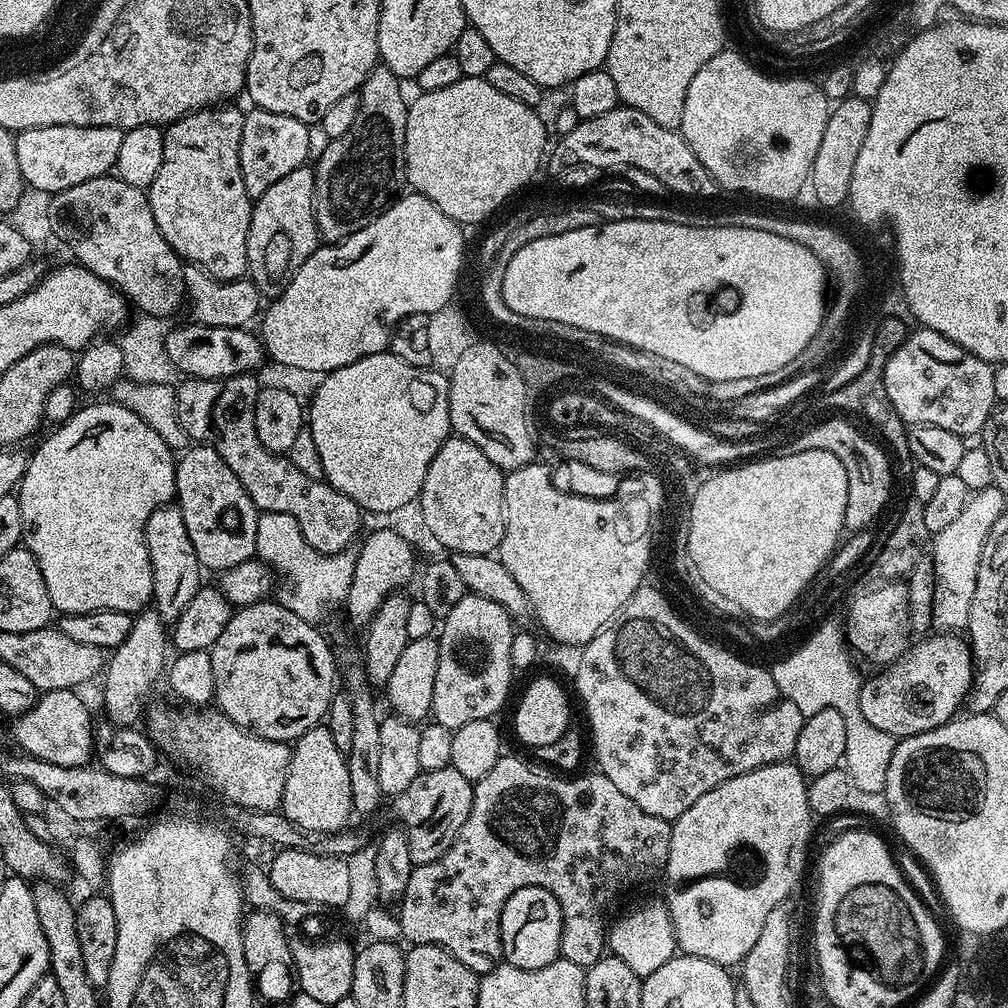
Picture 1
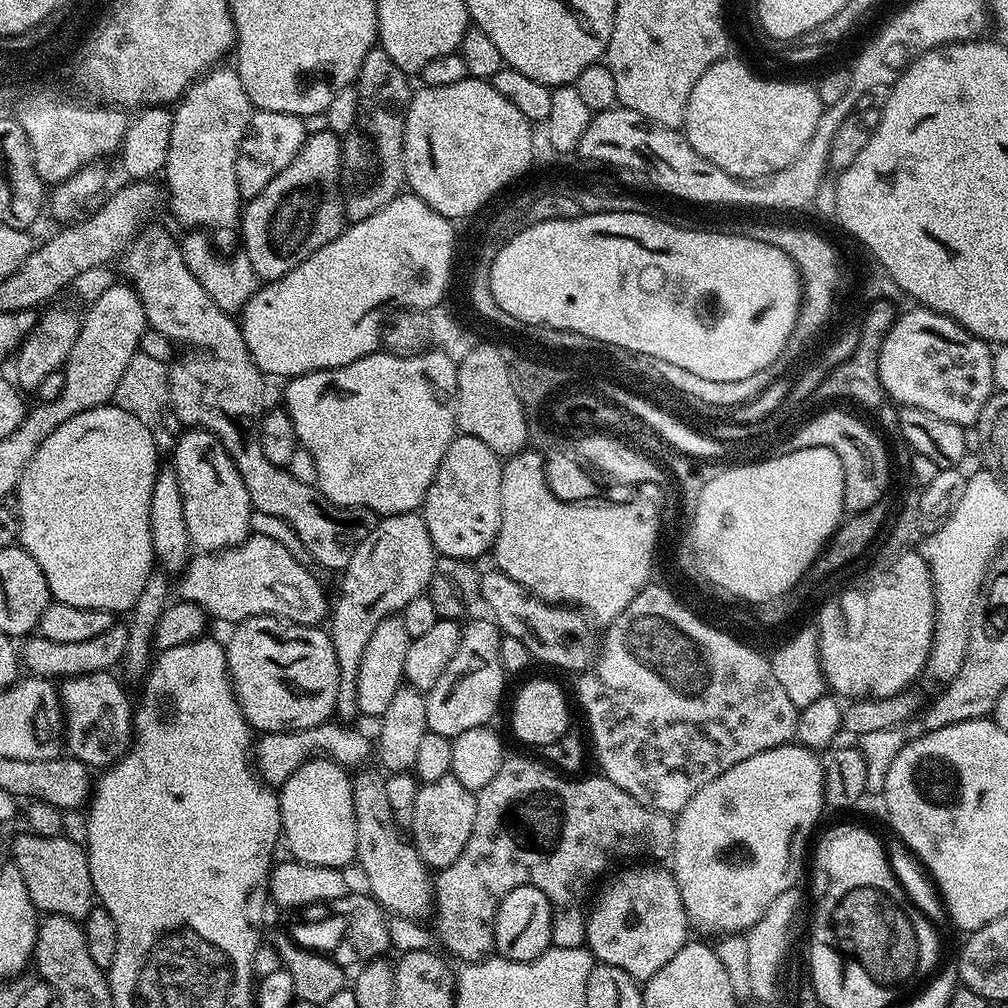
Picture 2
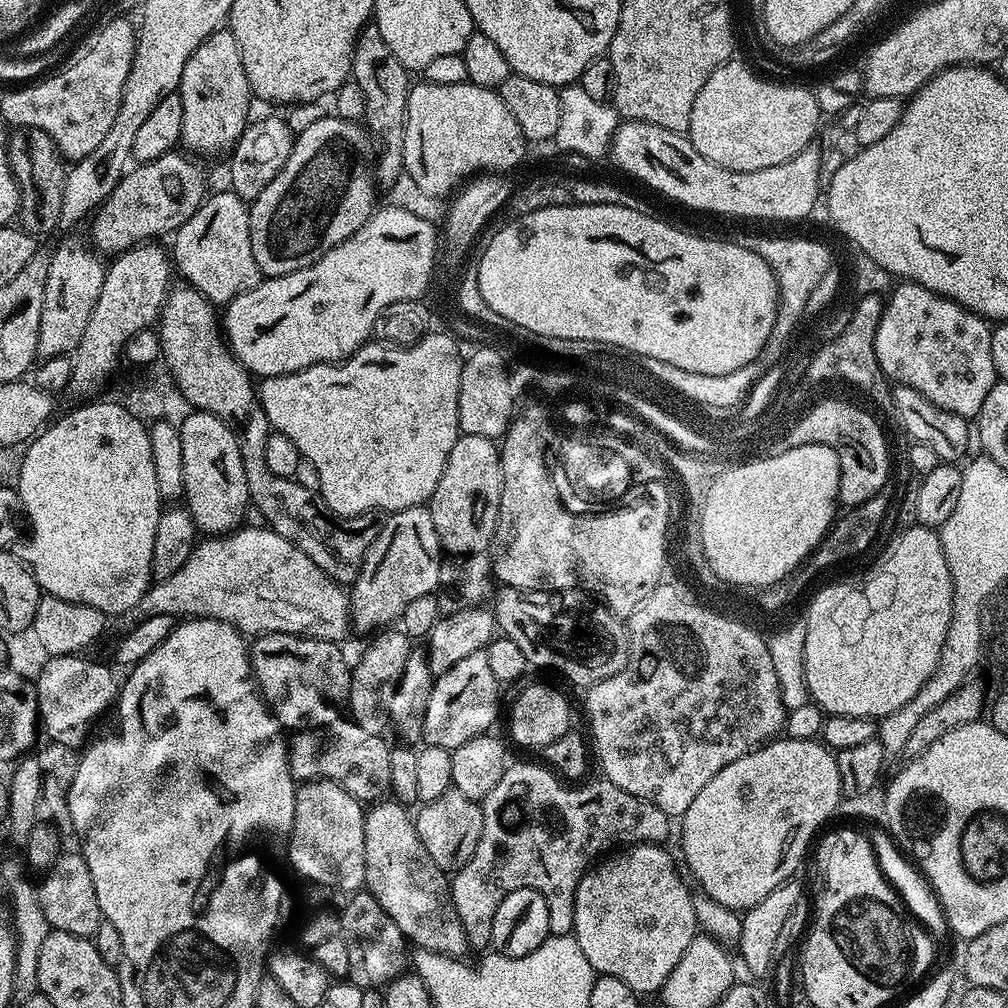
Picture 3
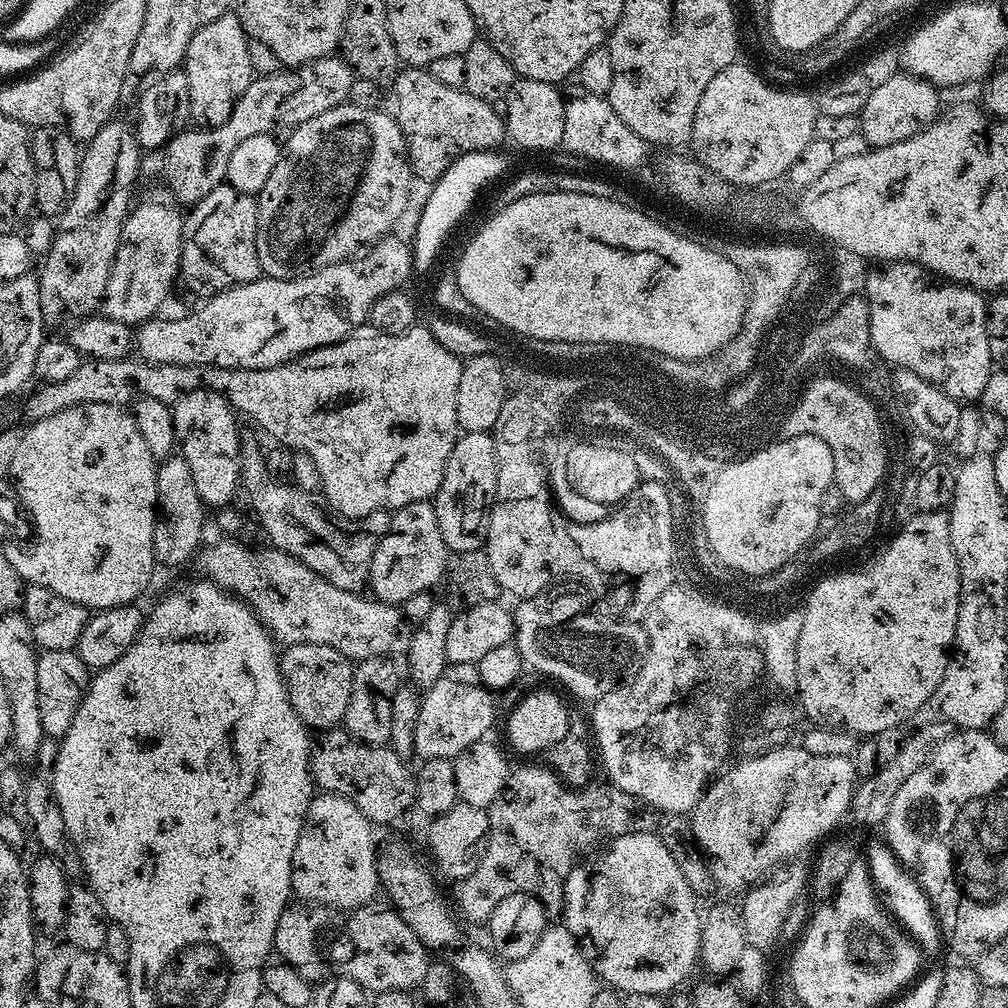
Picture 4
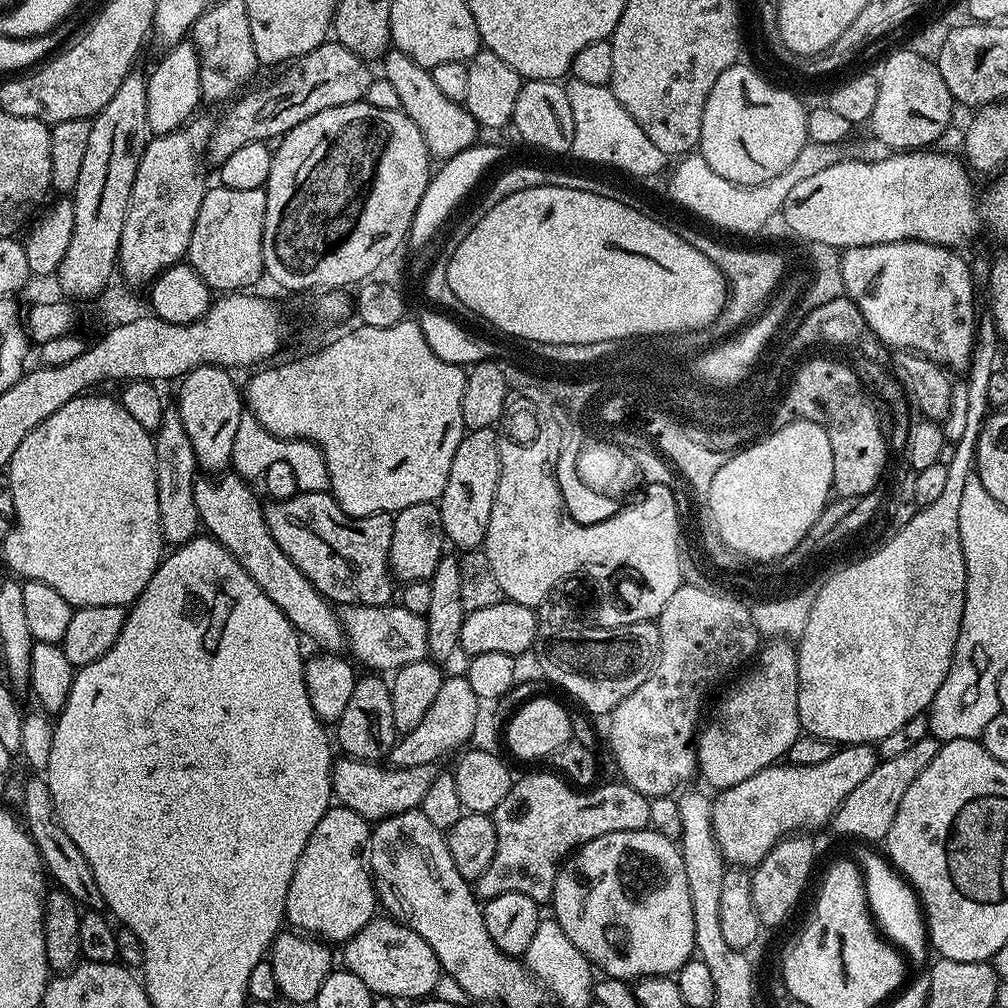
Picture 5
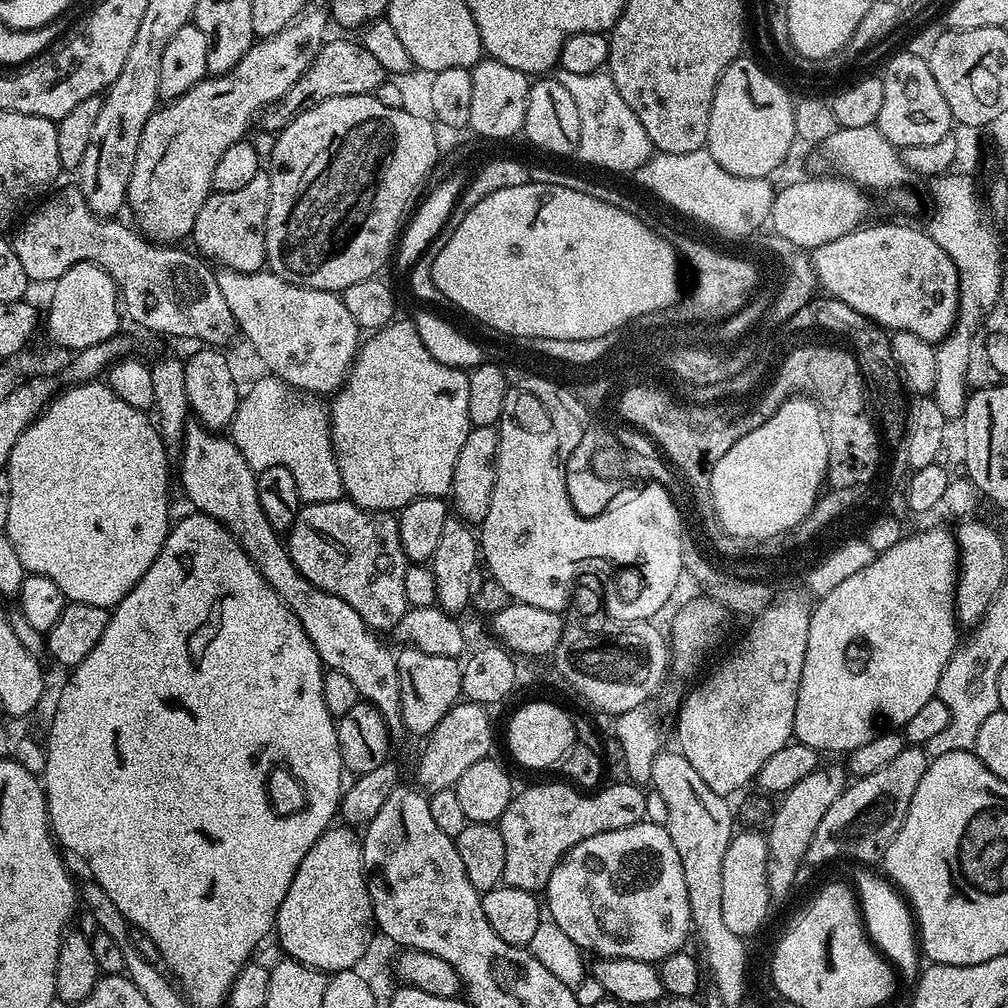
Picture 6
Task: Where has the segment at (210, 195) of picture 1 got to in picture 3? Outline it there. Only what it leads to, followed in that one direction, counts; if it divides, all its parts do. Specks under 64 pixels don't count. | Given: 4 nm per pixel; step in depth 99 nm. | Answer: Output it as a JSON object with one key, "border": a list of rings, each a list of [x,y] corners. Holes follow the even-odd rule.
{"border":[[[211,32],[200,43],[198,50],[188,55],[188,61],[182,70],[178,95],[182,102],[180,139],[189,153],[205,158],[204,156],[216,156],[219,152],[227,153],[235,148],[237,140],[250,123],[250,89],[246,70],[242,70],[242,54],[238,54],[238,42],[234,42],[232,32]]]}

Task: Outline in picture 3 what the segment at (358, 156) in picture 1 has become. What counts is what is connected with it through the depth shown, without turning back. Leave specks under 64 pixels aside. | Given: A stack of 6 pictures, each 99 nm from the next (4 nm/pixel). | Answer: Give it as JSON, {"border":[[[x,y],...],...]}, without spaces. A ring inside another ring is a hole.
{"border":[[[365,26],[356,39],[352,55],[351,79],[362,86],[362,94],[366,94],[366,110],[363,123],[373,137],[384,145],[379,145],[378,155],[374,160],[374,180],[377,185],[388,188],[404,172],[404,127],[406,126],[406,110],[408,109],[408,90],[410,73],[408,69],[394,58],[394,50],[386,46],[386,38],[374,26]]]}

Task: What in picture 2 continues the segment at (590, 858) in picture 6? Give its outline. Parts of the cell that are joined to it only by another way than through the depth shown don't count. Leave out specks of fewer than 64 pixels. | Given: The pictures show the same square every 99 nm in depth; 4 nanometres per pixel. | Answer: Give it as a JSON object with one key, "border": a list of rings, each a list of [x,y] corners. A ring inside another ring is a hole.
{"border":[[[640,862],[620,872],[600,892],[586,919],[586,947],[601,964],[618,966],[638,982],[649,980],[684,944],[689,943],[690,925],[678,894],[676,879],[667,867]]]}

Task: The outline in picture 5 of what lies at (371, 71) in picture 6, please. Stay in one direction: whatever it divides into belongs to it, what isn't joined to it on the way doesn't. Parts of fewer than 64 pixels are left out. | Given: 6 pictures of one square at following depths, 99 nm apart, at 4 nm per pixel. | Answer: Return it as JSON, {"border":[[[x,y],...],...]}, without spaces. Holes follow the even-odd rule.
{"border":[[[335,42],[319,44],[314,51],[297,56],[289,68],[292,69],[285,76],[278,77],[273,84],[268,84],[257,92],[245,91],[231,105],[233,108],[221,118],[220,124],[218,120],[206,149],[207,159],[211,163],[213,160],[213,165],[226,163],[234,150],[250,142],[272,142],[282,138],[294,130],[294,126],[306,122],[306,118],[322,114],[322,110],[361,103],[374,79],[374,72],[368,69],[371,68],[369,61]]]}

